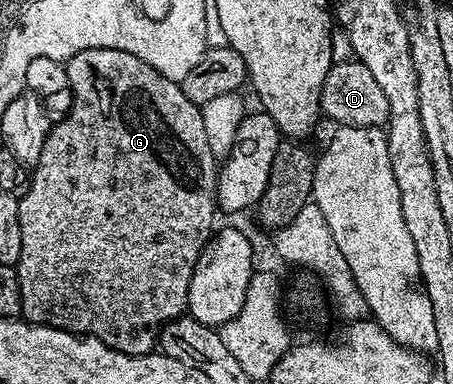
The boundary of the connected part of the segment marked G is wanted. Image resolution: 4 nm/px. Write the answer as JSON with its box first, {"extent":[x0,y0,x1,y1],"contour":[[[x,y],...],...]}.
{"extent":[17,48,219,356],"contour":[[[89,48],[80,50],[72,59],[65,61],[70,85],[74,88],[74,101],[62,120],[53,125],[44,144],[44,150],[37,164],[33,165],[32,175],[25,192],[21,193],[20,240],[22,249],[17,262],[22,298],[22,316],[31,324],[43,324],[74,332],[77,336],[91,336],[112,350],[120,350],[129,356],[149,356],[155,351],[162,335],[162,325],[178,319],[187,311],[188,282],[196,270],[196,262],[205,250],[206,243],[215,231],[214,212],[218,207],[219,161],[208,146],[208,130],[204,130],[204,118],[199,105],[193,104],[184,94],[181,83],[164,78],[160,70],[152,70],[148,62],[128,54],[124,50],[111,48]]]}

